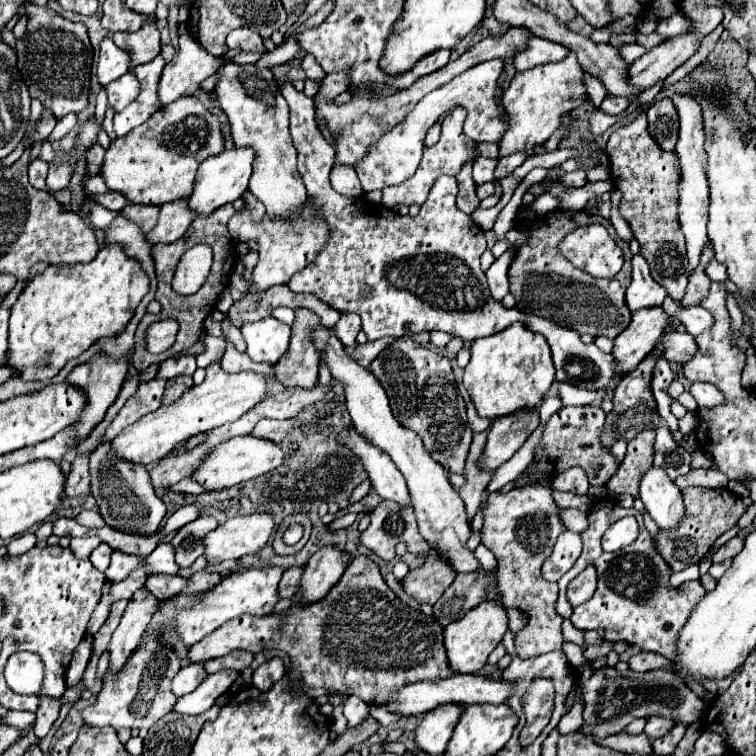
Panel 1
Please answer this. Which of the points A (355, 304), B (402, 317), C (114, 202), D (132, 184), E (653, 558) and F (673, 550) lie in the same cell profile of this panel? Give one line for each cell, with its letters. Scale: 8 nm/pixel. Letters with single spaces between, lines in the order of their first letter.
A B
C
D
E
F

